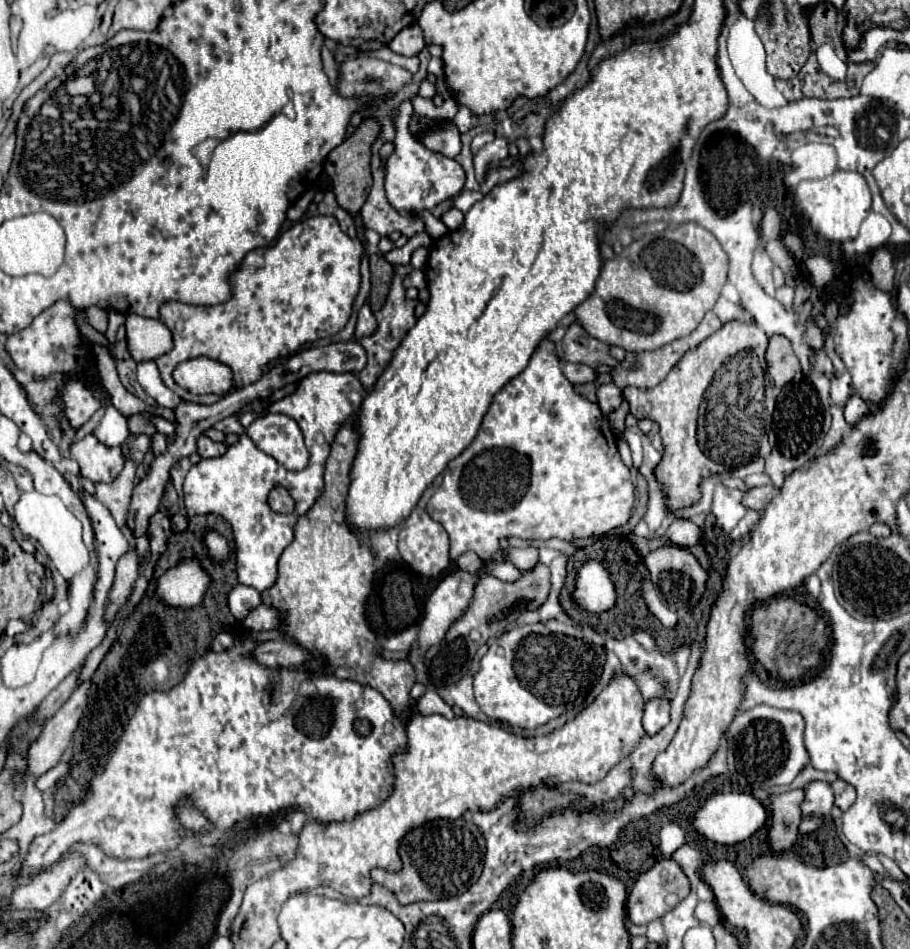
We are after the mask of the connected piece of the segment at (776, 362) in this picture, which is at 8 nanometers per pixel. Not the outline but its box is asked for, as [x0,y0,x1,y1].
[765,335,799,387]

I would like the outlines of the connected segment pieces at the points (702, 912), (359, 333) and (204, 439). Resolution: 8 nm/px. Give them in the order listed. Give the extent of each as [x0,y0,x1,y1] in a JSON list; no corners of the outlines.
[[697,901,721,927],[353,309,377,341],[197,433,227,459]]

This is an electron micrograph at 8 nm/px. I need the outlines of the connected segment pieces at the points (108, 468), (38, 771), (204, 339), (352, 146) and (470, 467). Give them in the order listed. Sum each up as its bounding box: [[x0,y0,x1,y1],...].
[[71,435,125,483],[27,681,89,777],[155,215,363,405],[325,119,379,217],[427,339,633,561]]

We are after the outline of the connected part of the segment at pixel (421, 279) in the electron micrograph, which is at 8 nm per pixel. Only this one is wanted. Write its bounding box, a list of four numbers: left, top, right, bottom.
[403,270,427,290]

